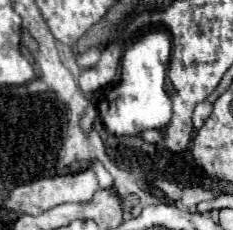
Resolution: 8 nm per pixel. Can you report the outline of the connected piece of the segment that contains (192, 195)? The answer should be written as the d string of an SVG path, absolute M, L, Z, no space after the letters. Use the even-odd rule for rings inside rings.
M192 185L183 188L181 202L188 208L194 208L199 203L213 198L215 198L215 194L213 192Z

